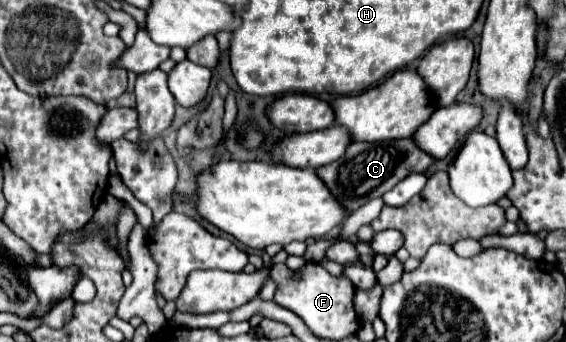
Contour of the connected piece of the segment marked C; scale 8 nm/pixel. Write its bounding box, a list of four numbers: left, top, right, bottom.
[316,138,436,210]

